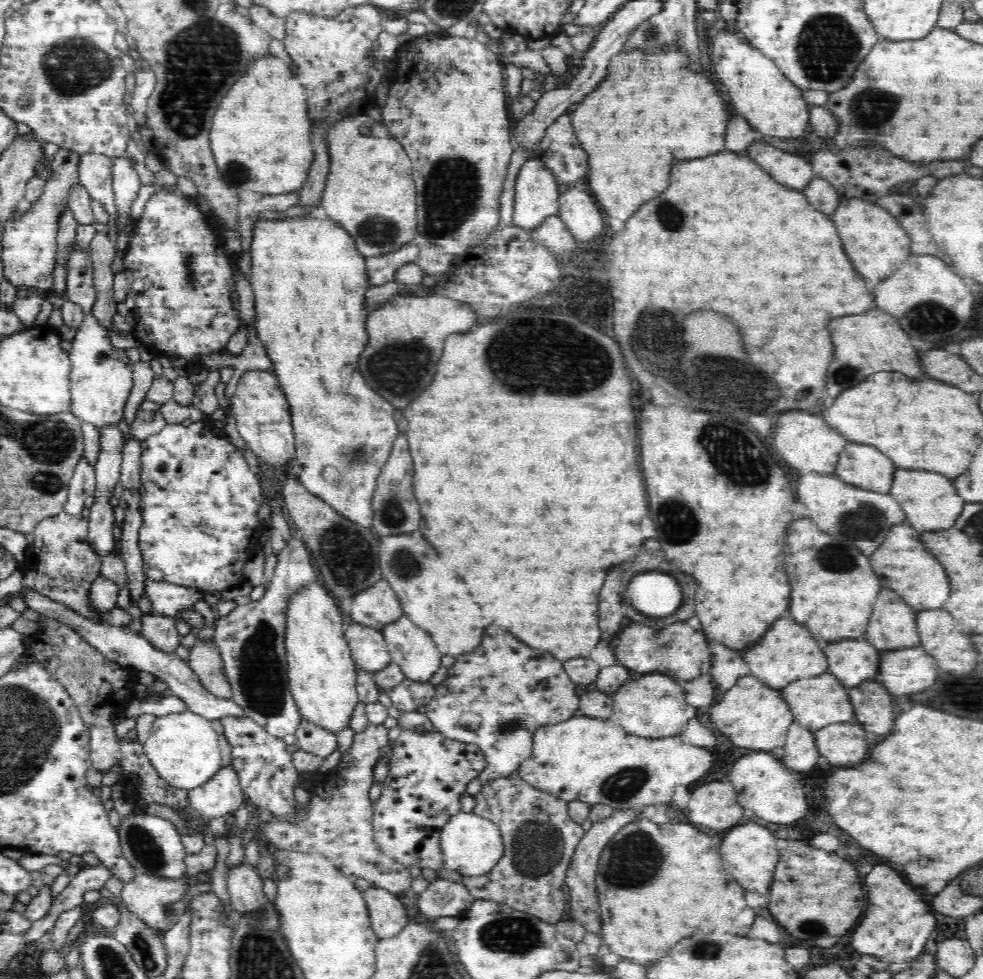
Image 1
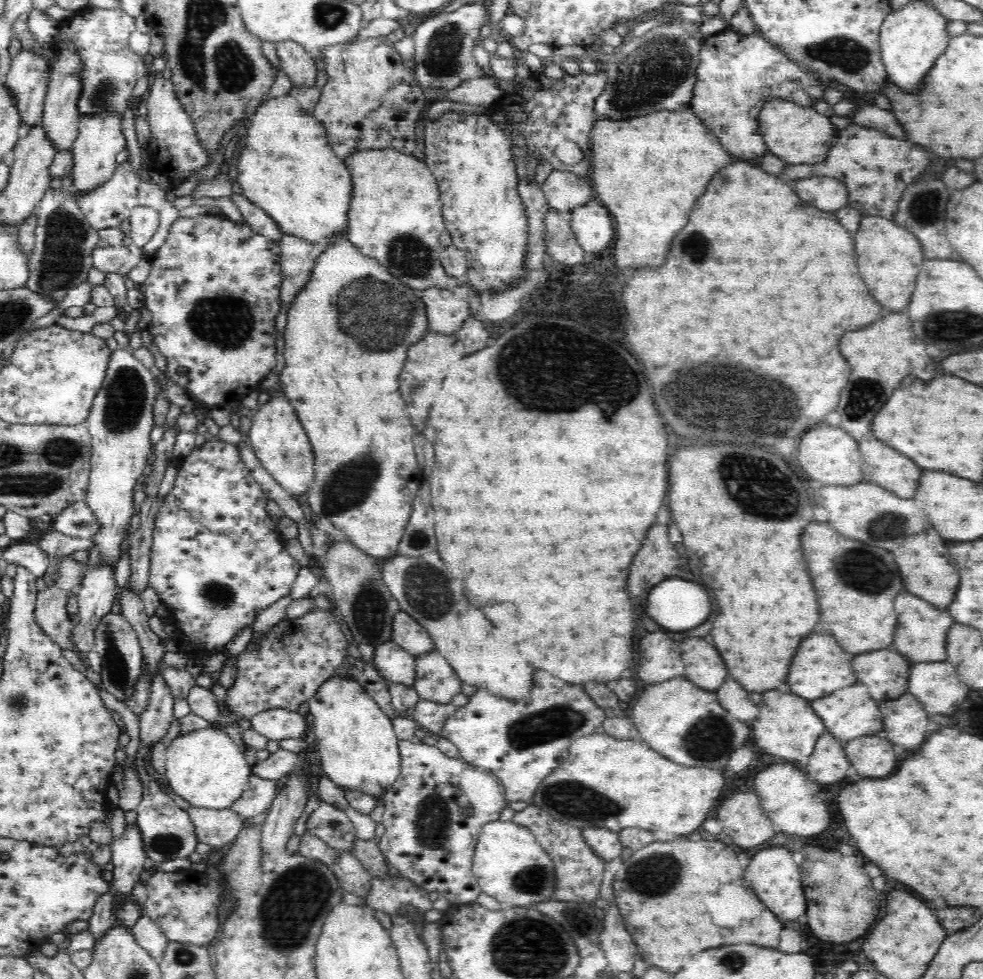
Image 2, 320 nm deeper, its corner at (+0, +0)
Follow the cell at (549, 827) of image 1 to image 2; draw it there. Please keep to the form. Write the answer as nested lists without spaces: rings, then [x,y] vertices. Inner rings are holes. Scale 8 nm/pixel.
[[[529,804],[522,812],[516,812],[513,821],[530,829],[535,840],[552,858],[551,862],[555,866],[555,878],[557,878],[553,894],[556,901],[594,903],[599,898],[605,862],[586,843],[581,829],[570,826],[570,823],[558,821],[534,804]]]

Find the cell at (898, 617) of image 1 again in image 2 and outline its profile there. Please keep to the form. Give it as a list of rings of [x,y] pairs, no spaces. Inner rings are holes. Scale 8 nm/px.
[[[898,594],[896,598],[898,624],[893,634],[893,643],[898,652],[910,663],[944,662],[947,660],[946,634],[955,622],[948,610],[935,608],[914,594]]]

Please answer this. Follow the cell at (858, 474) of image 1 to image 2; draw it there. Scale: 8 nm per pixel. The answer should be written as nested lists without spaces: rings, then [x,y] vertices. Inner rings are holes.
[[[863,440],[858,443],[864,480],[876,483],[900,498],[913,499],[922,470],[914,466],[910,458],[902,458],[898,450],[890,450],[884,442]]]

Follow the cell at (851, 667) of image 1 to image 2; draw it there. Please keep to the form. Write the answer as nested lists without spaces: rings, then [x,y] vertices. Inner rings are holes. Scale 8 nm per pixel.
[[[889,649],[855,655],[851,662],[858,682],[866,685],[871,697],[878,702],[908,693],[910,666],[904,655]]]

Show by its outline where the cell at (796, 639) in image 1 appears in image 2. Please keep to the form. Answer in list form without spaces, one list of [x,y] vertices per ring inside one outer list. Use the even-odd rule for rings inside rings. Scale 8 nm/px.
[[[820,632],[807,636],[799,644],[792,666],[789,666],[790,676],[786,680],[786,691],[812,701],[850,687],[858,683],[854,669],[851,668],[854,657],[853,653],[846,652],[831,635]]]

